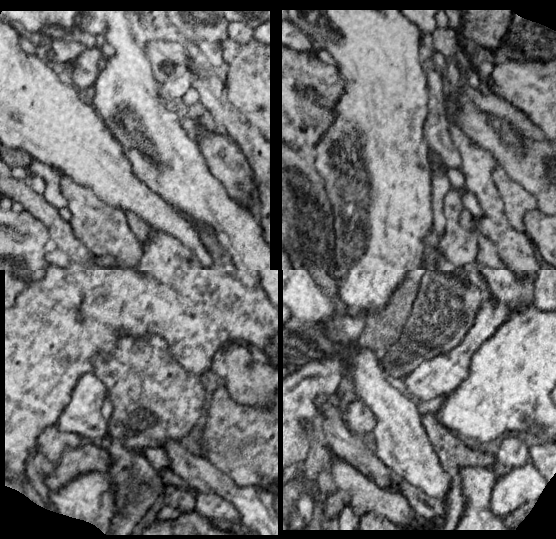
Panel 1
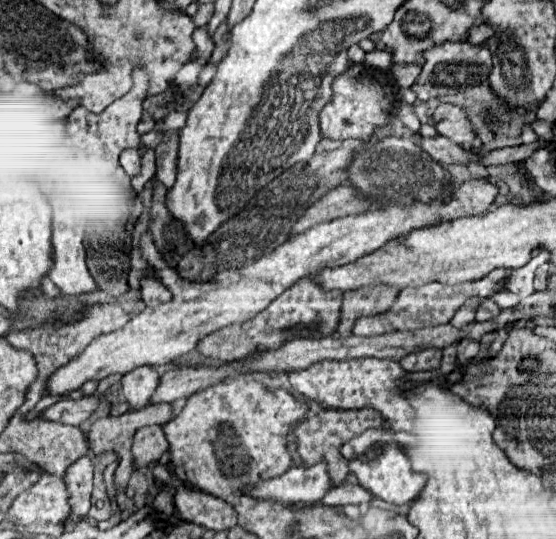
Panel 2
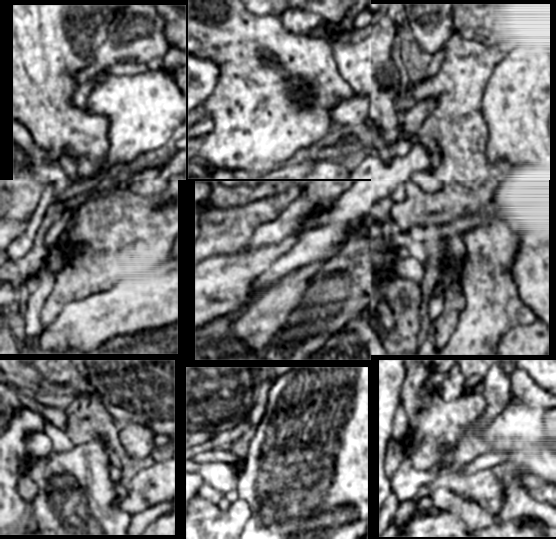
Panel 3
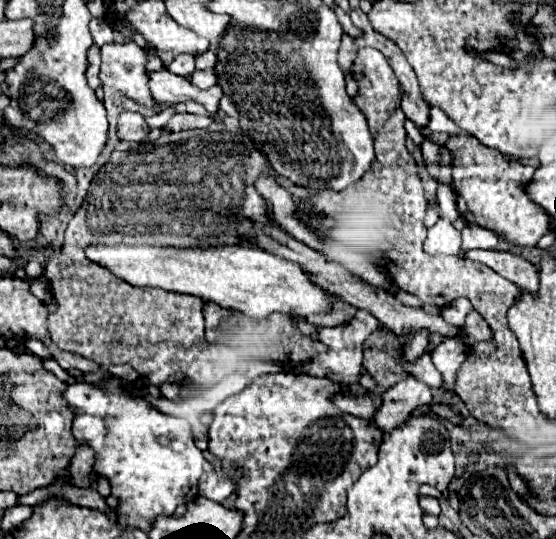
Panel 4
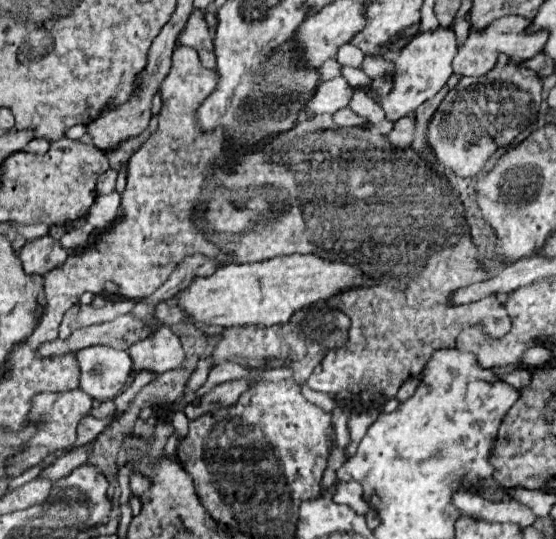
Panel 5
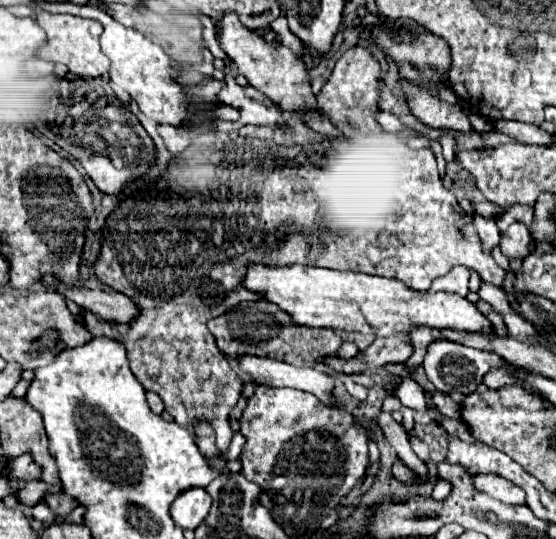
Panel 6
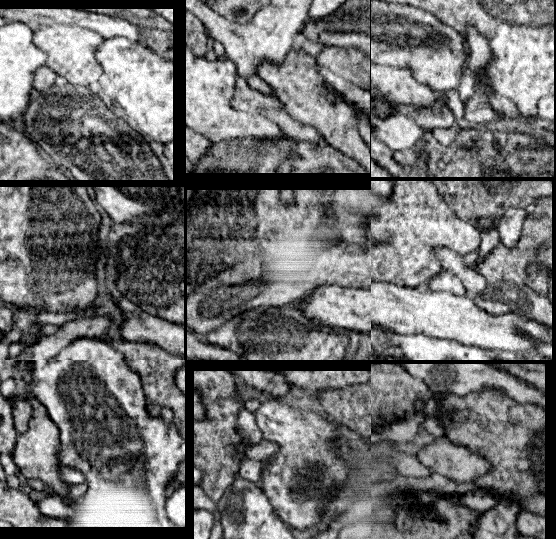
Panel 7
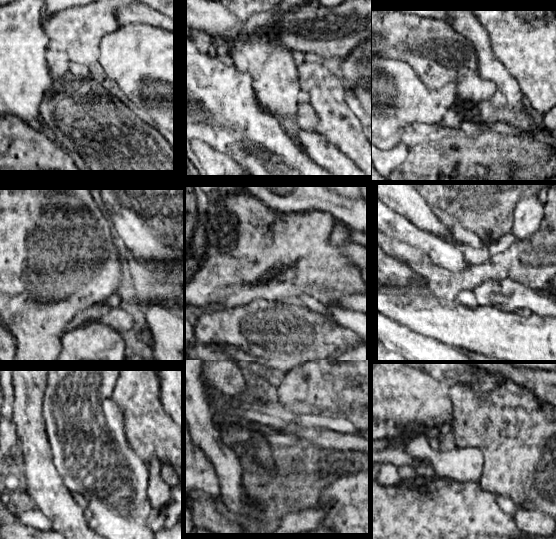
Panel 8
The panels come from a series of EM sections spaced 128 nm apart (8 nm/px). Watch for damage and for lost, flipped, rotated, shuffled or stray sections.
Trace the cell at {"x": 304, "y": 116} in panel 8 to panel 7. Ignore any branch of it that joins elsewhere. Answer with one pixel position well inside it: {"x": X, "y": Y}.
{"x": 246, "y": 101}

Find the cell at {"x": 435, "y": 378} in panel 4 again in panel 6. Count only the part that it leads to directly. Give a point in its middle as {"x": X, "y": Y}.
{"x": 398, "y": 349}

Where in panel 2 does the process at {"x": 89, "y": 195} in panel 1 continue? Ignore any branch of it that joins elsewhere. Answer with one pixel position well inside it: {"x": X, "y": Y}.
{"x": 419, "y": 307}

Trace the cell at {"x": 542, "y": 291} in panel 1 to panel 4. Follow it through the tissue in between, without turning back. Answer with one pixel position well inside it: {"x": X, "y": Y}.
{"x": 472, "y": 5}

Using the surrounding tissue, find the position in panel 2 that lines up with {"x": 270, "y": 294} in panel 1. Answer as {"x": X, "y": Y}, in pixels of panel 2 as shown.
{"x": 275, "y": 301}

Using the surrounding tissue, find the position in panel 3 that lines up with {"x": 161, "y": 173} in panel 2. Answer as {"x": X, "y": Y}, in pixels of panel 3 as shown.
{"x": 402, "y": 336}

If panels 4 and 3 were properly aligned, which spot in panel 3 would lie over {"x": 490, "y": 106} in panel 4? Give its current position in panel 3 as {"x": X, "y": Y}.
{"x": 526, "y": 384}

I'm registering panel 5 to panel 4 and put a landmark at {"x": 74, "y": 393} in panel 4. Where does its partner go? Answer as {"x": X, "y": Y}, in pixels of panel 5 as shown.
{"x": 481, "y": 393}

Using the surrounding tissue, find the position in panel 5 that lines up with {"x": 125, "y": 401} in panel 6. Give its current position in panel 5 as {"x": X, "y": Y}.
{"x": 430, "y": 401}

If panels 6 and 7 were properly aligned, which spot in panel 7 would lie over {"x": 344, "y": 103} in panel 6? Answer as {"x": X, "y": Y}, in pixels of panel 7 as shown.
{"x": 343, "y": 96}

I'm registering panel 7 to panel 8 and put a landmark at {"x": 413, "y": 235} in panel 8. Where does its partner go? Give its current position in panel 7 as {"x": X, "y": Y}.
{"x": 401, "y": 231}

